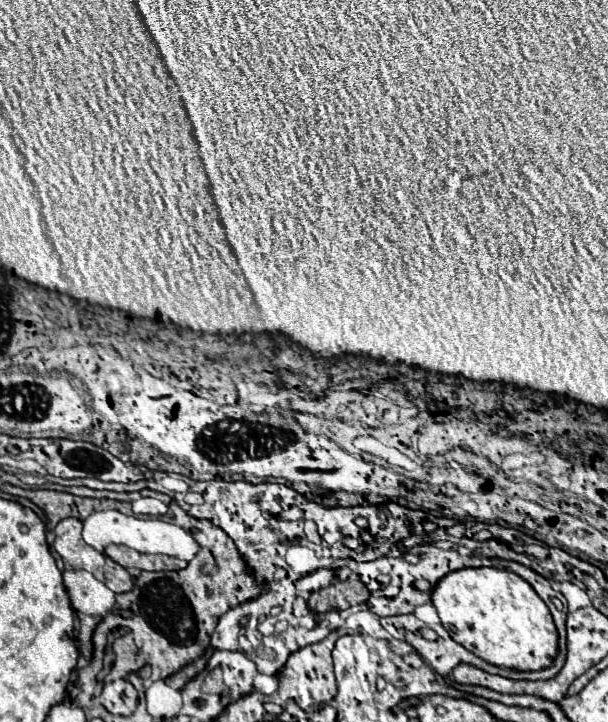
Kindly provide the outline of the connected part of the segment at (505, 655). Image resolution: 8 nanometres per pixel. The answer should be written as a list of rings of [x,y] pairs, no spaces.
[[[480,566],[462,568],[446,574],[432,588],[432,606],[438,610],[438,616],[446,632],[466,650],[474,652],[490,664],[514,670],[542,670],[552,664],[558,652],[558,634],[548,606],[524,578],[506,568]]]

